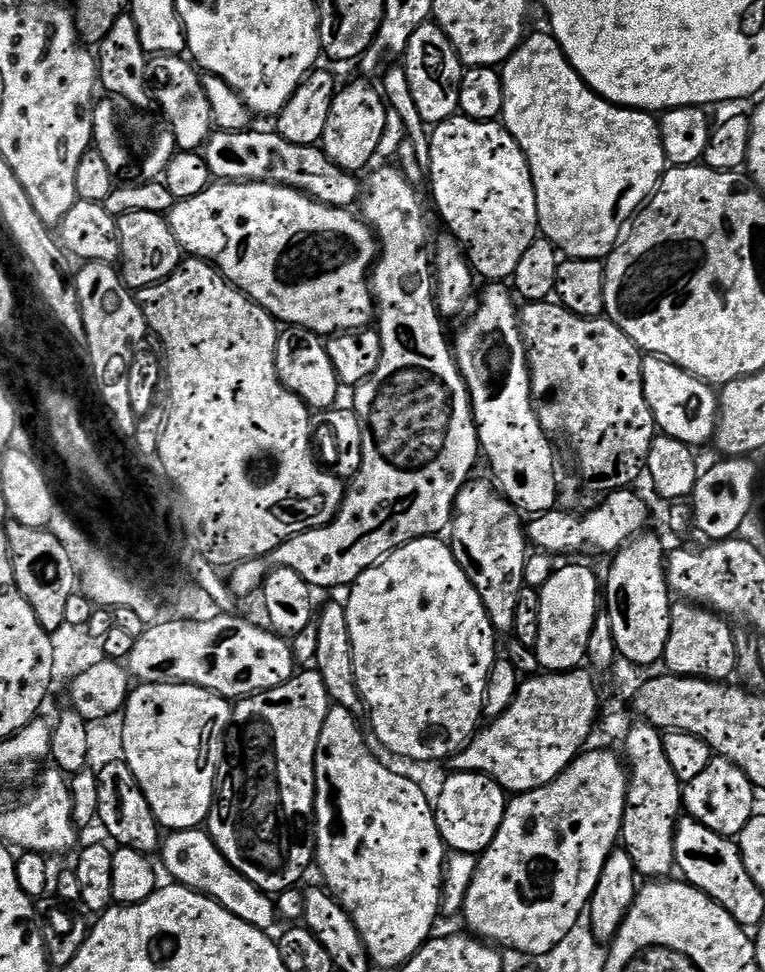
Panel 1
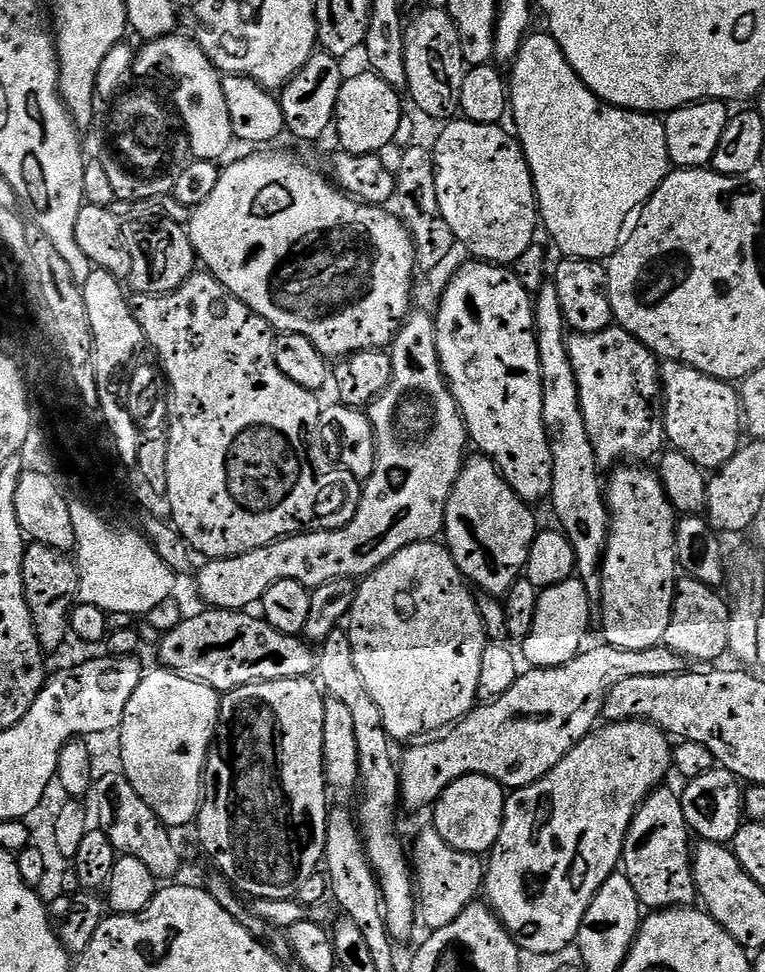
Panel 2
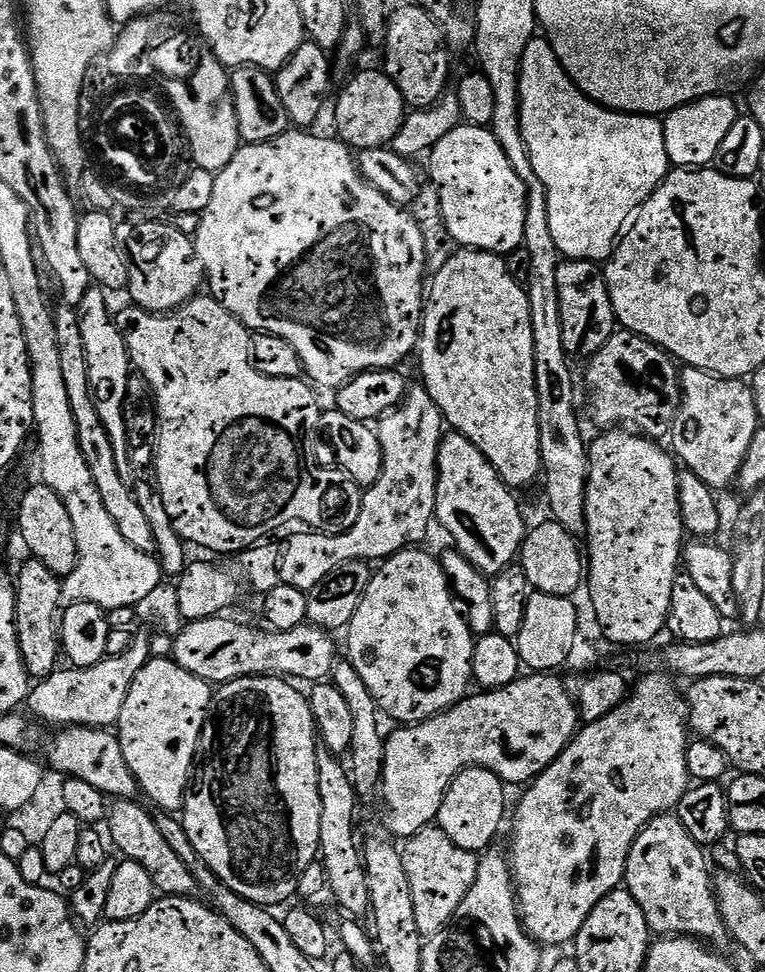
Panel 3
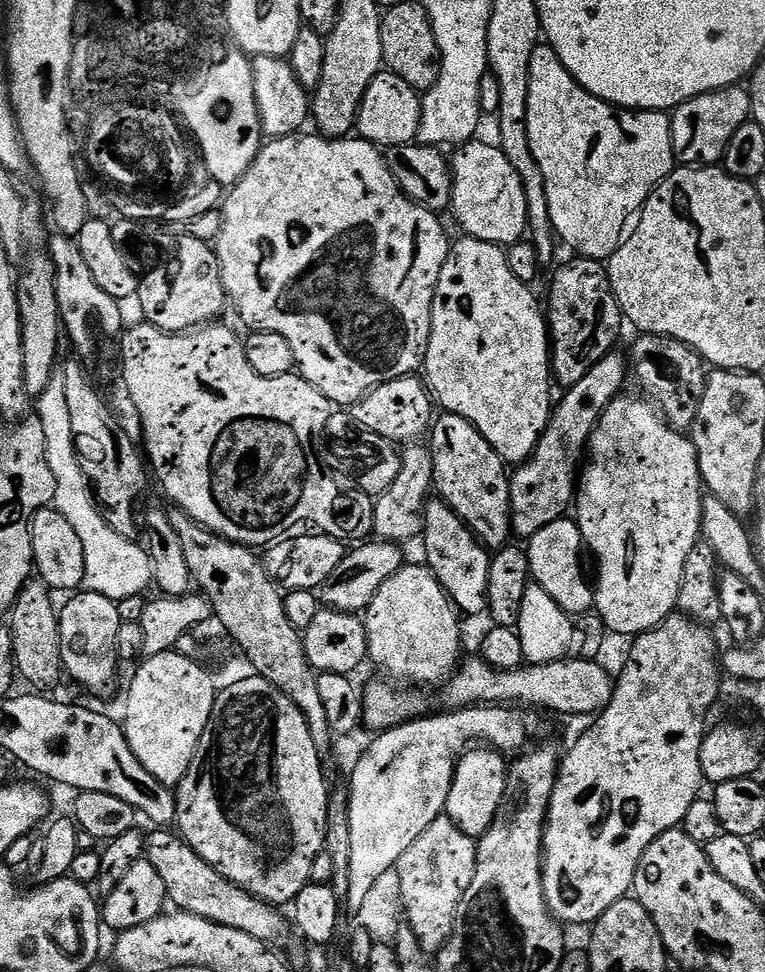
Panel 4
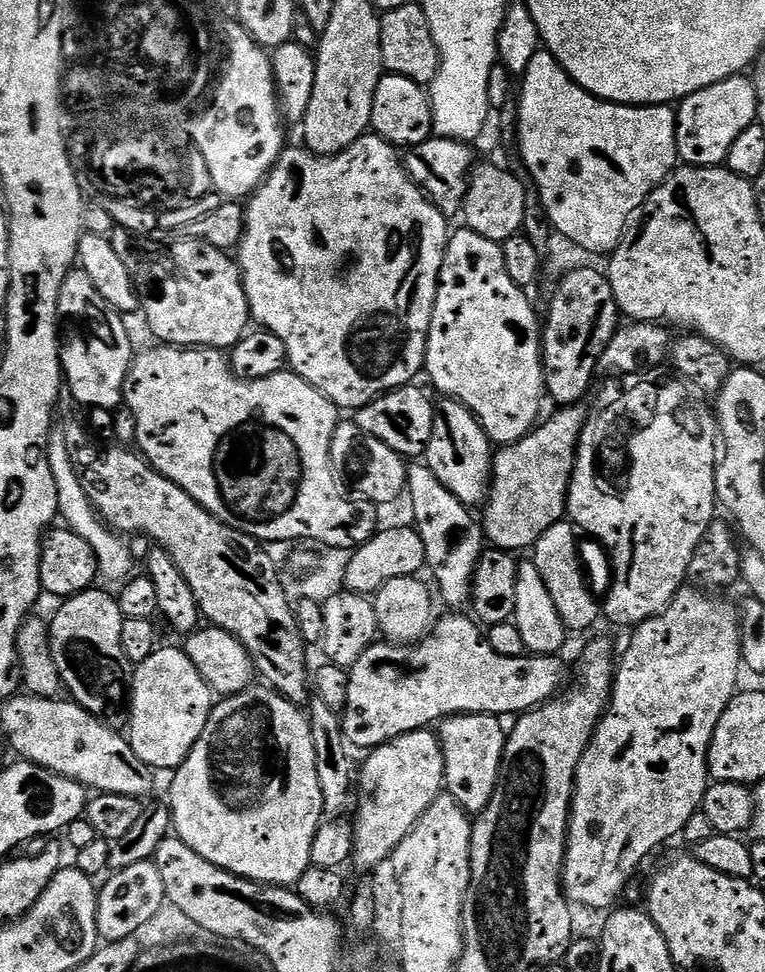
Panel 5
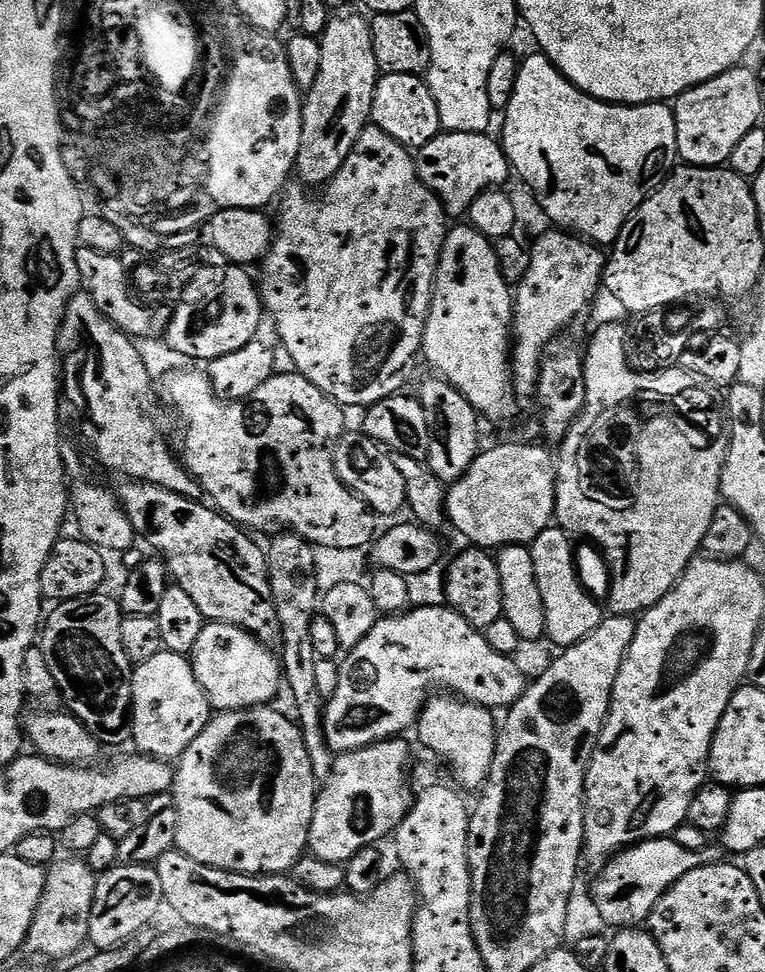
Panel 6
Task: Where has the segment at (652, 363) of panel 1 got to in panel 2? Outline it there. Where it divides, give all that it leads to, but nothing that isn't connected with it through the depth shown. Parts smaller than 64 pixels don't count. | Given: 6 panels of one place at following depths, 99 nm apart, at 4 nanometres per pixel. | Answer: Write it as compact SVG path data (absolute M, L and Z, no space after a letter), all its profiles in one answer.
M676 360L661 363L660 382L667 443L705 470L719 470L730 462L741 448L740 428L742 432L745 427L744 405L740 403L739 391L729 381L707 376L705 372Z

